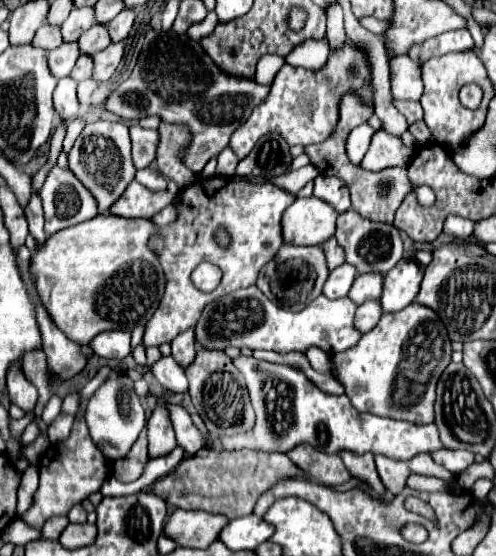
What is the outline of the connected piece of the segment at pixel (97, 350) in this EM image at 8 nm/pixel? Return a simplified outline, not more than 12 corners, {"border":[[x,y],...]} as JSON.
{"border":[[105,331],[89,347],[103,359],[131,353],[129,331]]}

